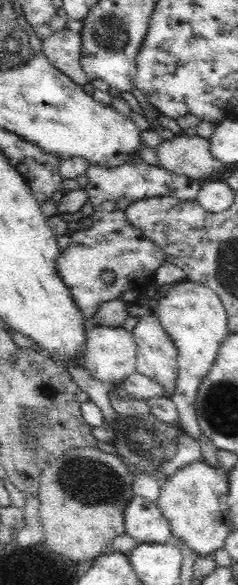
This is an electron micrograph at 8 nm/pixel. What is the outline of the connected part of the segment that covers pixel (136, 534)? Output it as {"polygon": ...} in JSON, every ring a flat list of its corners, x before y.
{"polygon":[[135,495,124,510,125,530,138,543,166,544,172,530,156,503]]}

